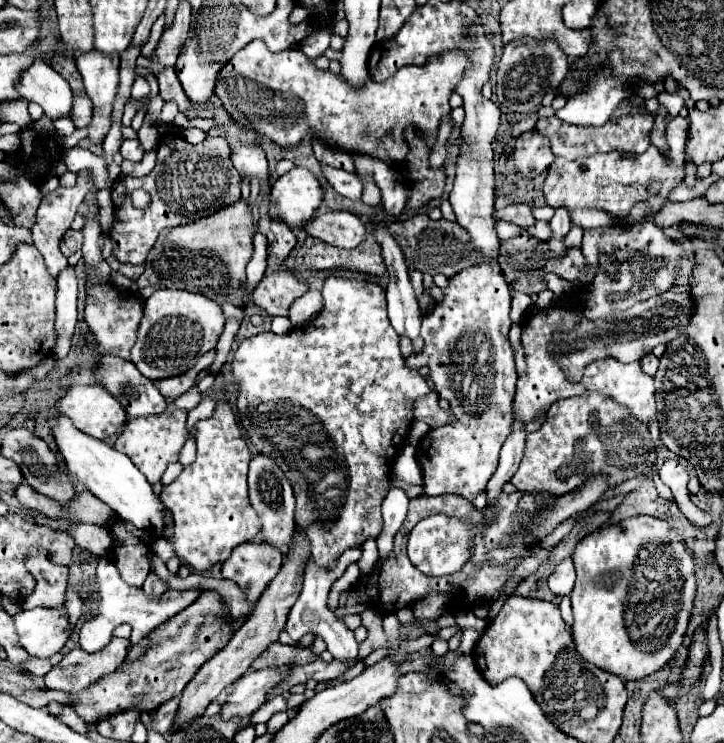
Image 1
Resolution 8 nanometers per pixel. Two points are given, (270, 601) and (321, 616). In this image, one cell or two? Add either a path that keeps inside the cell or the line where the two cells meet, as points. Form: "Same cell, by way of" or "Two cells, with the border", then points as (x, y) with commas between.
Two cells, with the border (285, 629), (288, 613), (291, 611), (293, 604), (295, 604), (296, 597), (299, 597), (300, 594), (304, 559), (310, 557)

